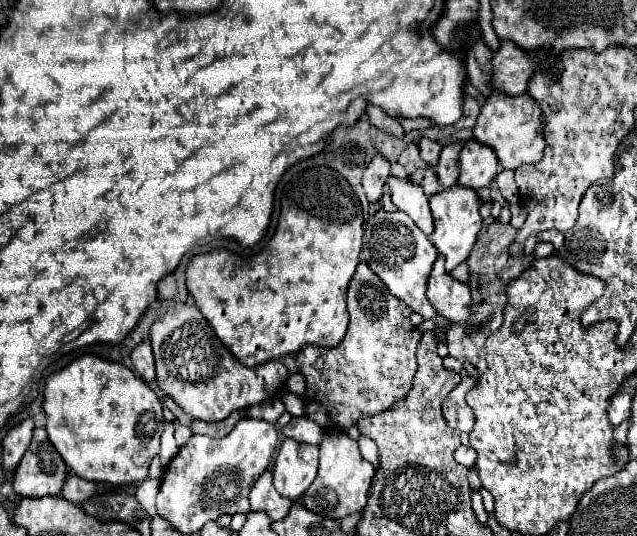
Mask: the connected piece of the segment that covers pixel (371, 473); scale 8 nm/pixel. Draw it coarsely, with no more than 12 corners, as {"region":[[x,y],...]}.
{"region":[[347,433],[325,435],[305,491],[313,513],[343,519],[367,505],[375,469]]}

